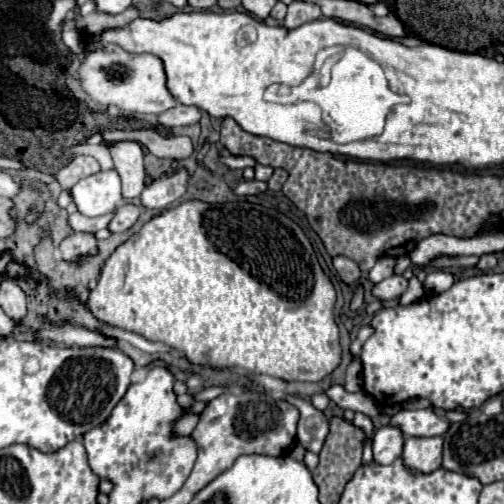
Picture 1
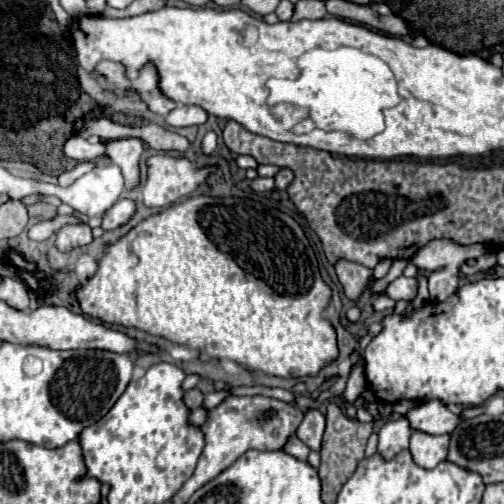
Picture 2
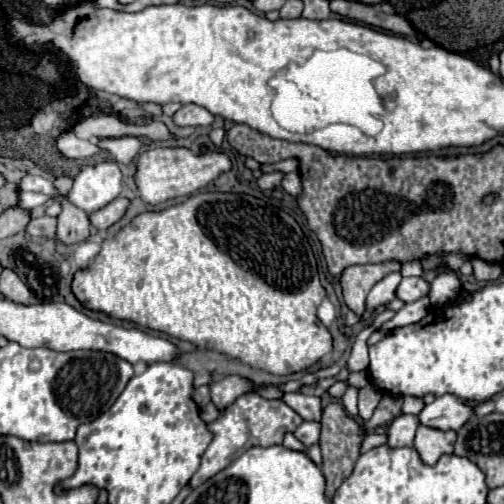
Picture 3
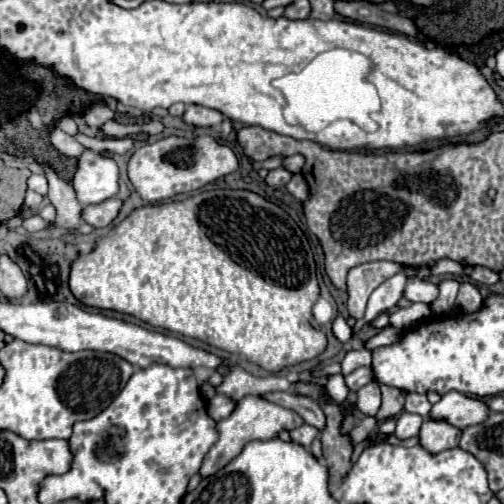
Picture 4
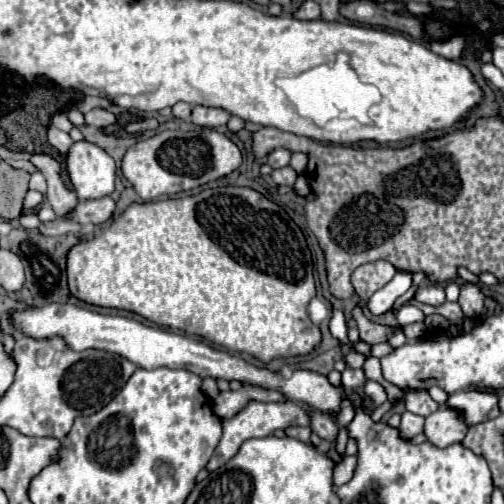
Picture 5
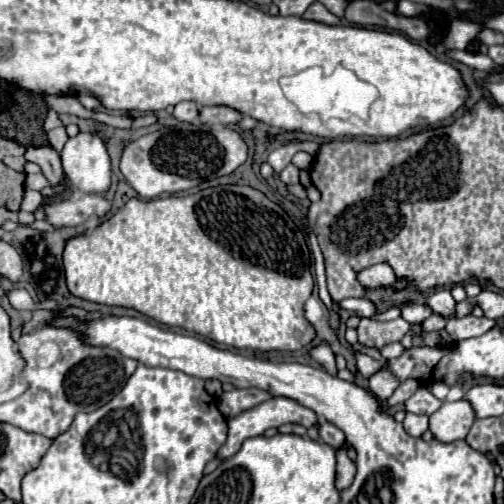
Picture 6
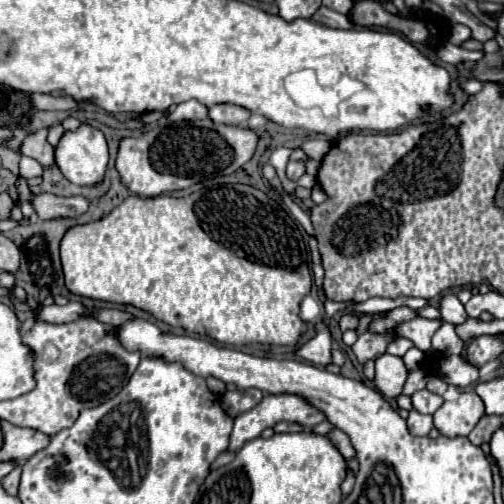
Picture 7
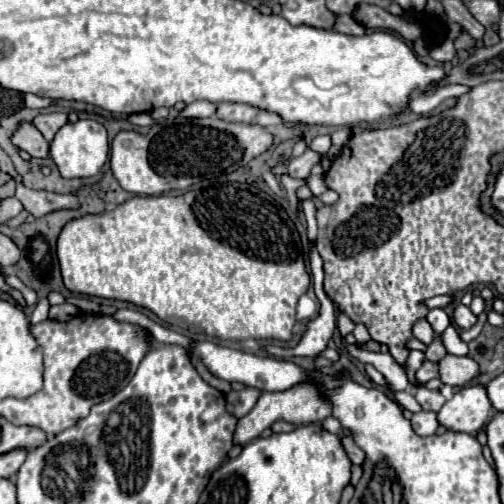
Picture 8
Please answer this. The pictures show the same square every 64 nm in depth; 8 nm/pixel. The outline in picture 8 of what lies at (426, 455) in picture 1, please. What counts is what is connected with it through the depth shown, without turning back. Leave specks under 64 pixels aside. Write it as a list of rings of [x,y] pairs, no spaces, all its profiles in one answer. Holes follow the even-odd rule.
[[[466,386],[460,388],[452,400],[448,400],[438,416],[440,426],[450,432],[474,434],[488,420],[488,396],[484,396],[484,386]]]

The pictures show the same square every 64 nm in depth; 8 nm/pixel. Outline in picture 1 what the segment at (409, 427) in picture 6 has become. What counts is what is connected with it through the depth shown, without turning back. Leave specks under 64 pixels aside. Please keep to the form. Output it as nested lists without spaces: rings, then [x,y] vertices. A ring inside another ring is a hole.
[[[382,426],[380,430],[376,430],[372,438],[374,462],[380,466],[392,464],[400,456],[402,446],[404,446],[404,436],[400,436],[400,430],[392,426]]]

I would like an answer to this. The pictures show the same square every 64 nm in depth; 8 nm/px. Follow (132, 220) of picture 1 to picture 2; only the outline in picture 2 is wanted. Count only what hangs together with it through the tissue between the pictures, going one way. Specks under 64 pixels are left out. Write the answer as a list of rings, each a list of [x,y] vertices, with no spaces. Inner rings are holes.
[[[118,200],[102,218],[102,228],[106,228],[110,224],[110,216],[112,216],[112,230],[124,226],[132,216],[136,214],[136,204],[132,200]]]

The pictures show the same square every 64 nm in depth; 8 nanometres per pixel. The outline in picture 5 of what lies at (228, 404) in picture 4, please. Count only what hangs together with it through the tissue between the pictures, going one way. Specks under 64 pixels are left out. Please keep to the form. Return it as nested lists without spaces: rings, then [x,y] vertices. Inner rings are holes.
[[[246,386],[238,392],[220,392],[216,396],[216,400],[212,402],[212,412],[218,418],[228,418],[234,416],[236,412],[240,412],[240,408],[244,408],[244,404],[248,404],[248,400],[260,400],[260,402],[286,402],[286,396],[278,390],[266,390],[266,388],[258,388],[258,386]]]

